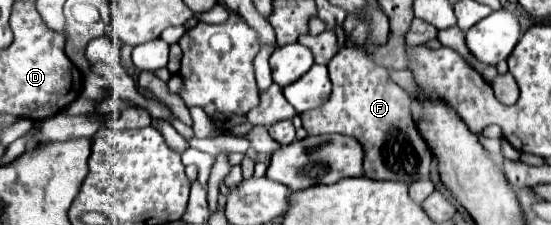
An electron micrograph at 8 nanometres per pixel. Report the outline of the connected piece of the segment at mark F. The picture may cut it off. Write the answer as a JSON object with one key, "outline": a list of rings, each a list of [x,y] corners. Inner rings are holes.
{"outline":[[[343,48],[329,64],[333,92],[319,108],[303,112],[301,122],[307,136],[345,134],[361,142],[365,150],[363,170],[371,180],[397,180],[411,184],[429,178],[431,152],[419,136],[411,118],[411,96],[397,86],[389,72],[369,60],[359,48]]]}

